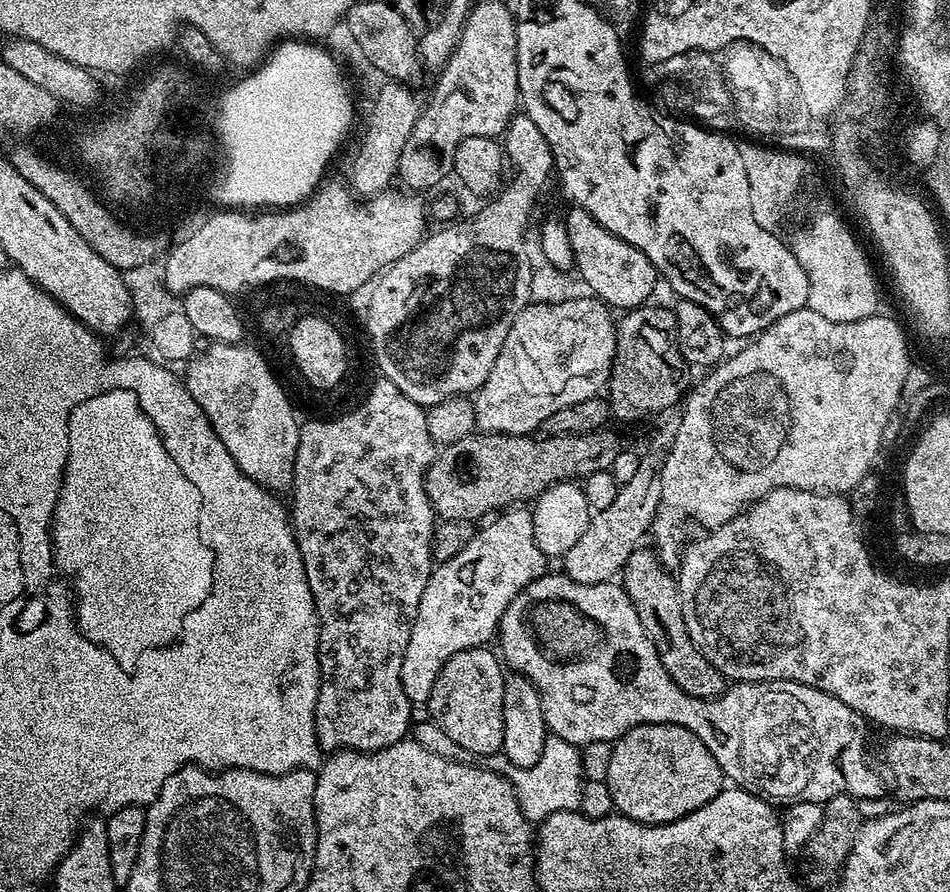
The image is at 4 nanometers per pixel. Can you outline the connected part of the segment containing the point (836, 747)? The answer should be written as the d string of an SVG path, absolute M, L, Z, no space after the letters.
M545 574L539 576L536 580L531 580L520 593L516 595L514 600L506 606L506 610L502 614L500 619L500 626L498 629L498 641L500 640L500 648L498 647L499 655L502 657L503 663L507 665L509 669L515 675L525 676L533 686L538 690L540 695L540 701L542 702L542 714L545 716L545 726L547 731L553 736L557 736L560 739L564 739L570 744L575 744L577 746L583 746L583 744L604 744L607 742L615 742L620 736L626 734L627 731L631 730L632 727L642 726L644 723L670 723L677 724L678 726L685 727L686 730L690 730L691 733L696 734L698 738L702 740L703 745L706 746L707 750L710 750L711 754L714 756L715 761L721 766L721 770L724 772L725 777L735 787L745 788L747 792L755 792L758 796L763 796L765 800L769 802L777 802L776 800L784 800L783 802L793 802L805 800L808 803L814 803L818 805L827 804L830 798L835 796L853 796L858 802L865 802L864 800L872 800L875 796L880 796L884 792L885 781L882 779L880 781L880 776L875 772L874 769L868 765L868 752L864 749L864 727L866 727L865 721L861 717L856 715L856 711L850 706L846 706L846 702L842 702L838 698L834 698L830 694L826 694L820 688L815 688L814 686L806 686L802 682L794 682L793 680L745 680L743 682L732 682L725 687L725 690L721 696L715 698L705 698L702 696L691 696L686 692L686 690L680 688L678 682L674 682L674 678L670 678L670 674L666 670L666 666L662 666L662 658L658 654L658 650L654 650L654 642L650 642L650 638L646 634L646 630L642 626L642 622L638 618L638 610L634 610L634 606L630 602L630 598L625 594L623 587L619 583L609 582L607 584L583 584L582 582L574 582L571 580L567 574L559 574L560 576L551 576L551 574Z

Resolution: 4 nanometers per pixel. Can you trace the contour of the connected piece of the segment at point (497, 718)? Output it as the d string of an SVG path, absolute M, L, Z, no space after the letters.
M491 647L467 648L442 666L426 711L432 720L444 731L448 740L480 758L499 753L504 746L504 723L502 722L502 694L504 693L505 669L502 660Z

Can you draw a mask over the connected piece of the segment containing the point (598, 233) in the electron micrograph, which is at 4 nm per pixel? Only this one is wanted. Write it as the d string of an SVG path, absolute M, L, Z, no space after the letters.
M572 206L569 209L564 224L573 248L575 271L580 271L581 278L588 283L587 291L613 309L641 307L647 301L644 299L655 290L656 280L658 284L658 273L650 258L646 258L642 250L630 246L622 238L610 234L610 230L602 227L583 206Z

